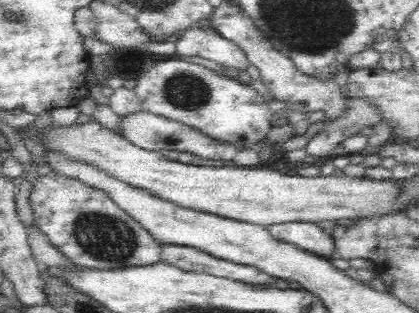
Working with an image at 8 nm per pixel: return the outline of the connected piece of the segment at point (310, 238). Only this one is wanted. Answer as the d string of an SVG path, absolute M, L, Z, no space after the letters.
M292 222L268 226L268 231L278 241L295 245L320 258L332 259L336 244L328 226Z

